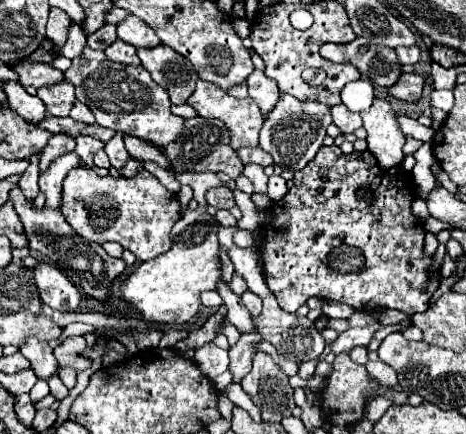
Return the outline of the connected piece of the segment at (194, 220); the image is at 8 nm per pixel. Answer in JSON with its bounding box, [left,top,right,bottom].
[123,211,221,325]

